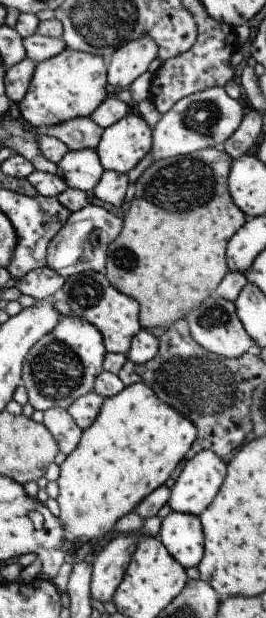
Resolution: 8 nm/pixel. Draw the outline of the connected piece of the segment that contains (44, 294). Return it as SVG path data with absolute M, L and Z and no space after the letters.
M45 267L23 275L16 282L16 287L20 294L39 300L51 298L57 289L61 289L63 283L63 278Z

